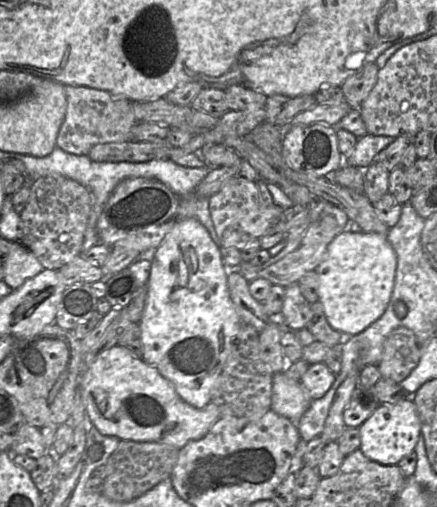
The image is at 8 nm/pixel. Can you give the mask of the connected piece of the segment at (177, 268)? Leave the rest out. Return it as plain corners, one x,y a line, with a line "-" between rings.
195,218
182,219
178,220
164,237
163,241
154,252
154,257
151,263
150,276
147,282
147,298
143,315
140,320
141,340
143,345
142,359
148,365
155,367
159,373
173,385
175,391
182,400
194,408
201,409
205,407
214,396
214,389
215,386
217,386
217,380
232,351
232,343
238,334
240,323
242,322
229,294
227,285
227,269
222,263
220,247
218,247
218,245
212,240
208,230
198,220

